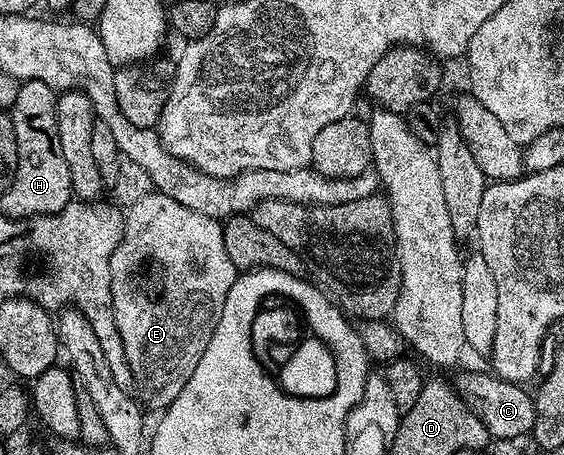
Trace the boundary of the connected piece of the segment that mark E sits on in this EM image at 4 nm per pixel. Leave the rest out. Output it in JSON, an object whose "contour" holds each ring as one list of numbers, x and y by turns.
{"contour":[[152,192,139,200,134,206,124,211,125,227,119,248,111,256,111,296,113,297,113,315,119,336,123,340,123,352,127,352,127,364,133,373,133,386,138,399,146,407,156,412,164,412,169,405,183,392,187,380,191,380,191,372,199,368,199,360,203,360,203,352,207,352,207,344,211,344,211,336,219,324,219,316,223,316,223,304,227,300,227,292,231,292,231,284,239,276,235,264,231,264,231,256,227,256,225,237,221,231,222,223,211,216,203,216,203,212,195,212,191,208,183,208,179,200,171,200,171,196]]}

